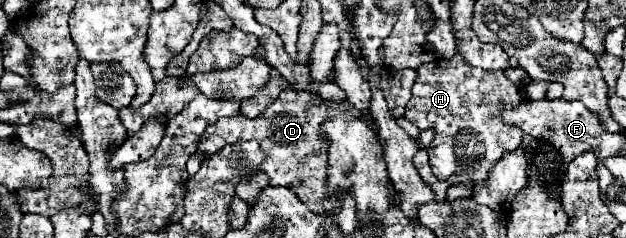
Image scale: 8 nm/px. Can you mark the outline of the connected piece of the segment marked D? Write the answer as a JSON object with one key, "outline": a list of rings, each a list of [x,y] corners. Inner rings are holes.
{"outline":[[[285,89],[259,117],[247,119],[243,115],[223,117],[215,125],[209,125],[199,139],[199,153],[205,157],[217,153],[223,145],[235,143],[237,139],[257,139],[265,151],[265,161],[261,171],[269,175],[271,185],[291,187],[311,211],[321,213],[321,199],[327,195],[327,143],[321,135],[319,125],[327,119],[327,105],[317,95],[297,89]]]}

